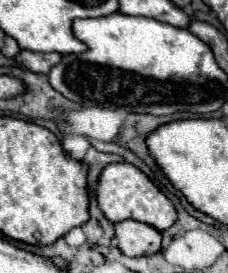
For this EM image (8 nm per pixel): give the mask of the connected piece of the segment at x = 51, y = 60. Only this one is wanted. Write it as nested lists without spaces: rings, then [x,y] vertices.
[[[22,50],[16,58],[22,66],[26,66],[32,72],[40,72],[40,74],[48,74],[52,70],[52,66],[56,66],[62,60],[62,54],[58,52],[50,52],[50,54],[42,54],[42,52],[30,52],[30,50]]]

